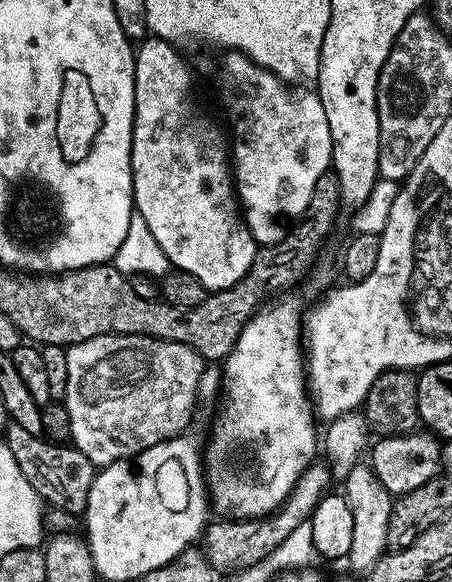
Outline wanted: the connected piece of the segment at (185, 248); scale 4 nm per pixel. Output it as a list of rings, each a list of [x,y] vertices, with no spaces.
[[[154,35],[138,42],[135,49],[135,126],[131,132],[131,178],[133,179],[133,191],[135,192],[135,209],[138,216],[149,227],[153,235],[155,245],[161,247],[161,251],[167,256],[168,262],[174,268],[188,272],[200,281],[208,291],[233,287],[237,279],[241,279],[249,271],[251,264],[257,260],[257,246],[249,227],[243,221],[243,214],[239,204],[239,198],[235,191],[233,180],[233,166],[229,160],[229,141],[223,133],[207,117],[202,117],[195,110],[195,105],[187,96],[191,93],[191,69],[187,61],[178,53],[172,42],[164,41],[162,37]]]

